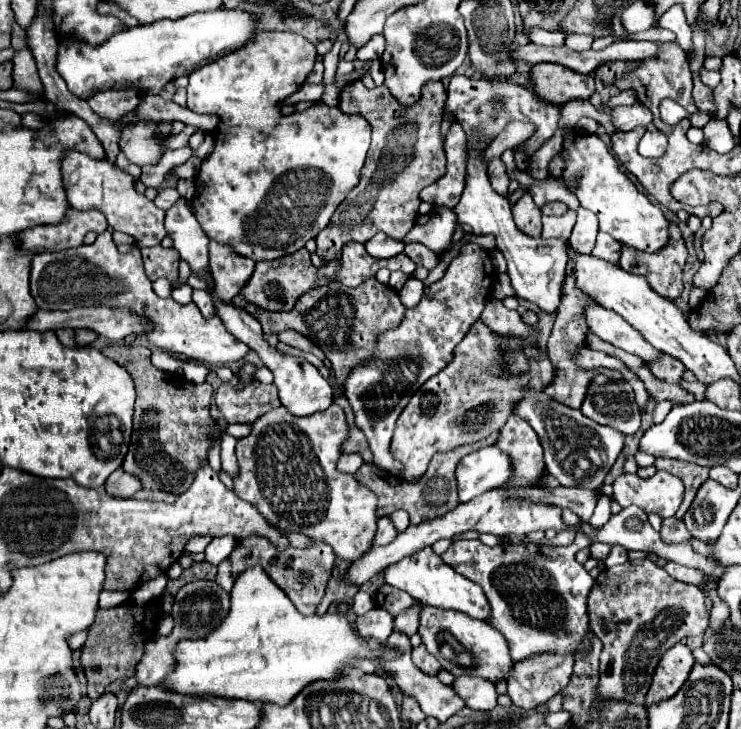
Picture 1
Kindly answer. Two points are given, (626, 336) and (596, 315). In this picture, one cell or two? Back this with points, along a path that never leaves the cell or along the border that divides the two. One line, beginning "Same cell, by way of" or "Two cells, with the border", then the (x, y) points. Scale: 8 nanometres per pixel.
Same cell, by way of (612, 325)

